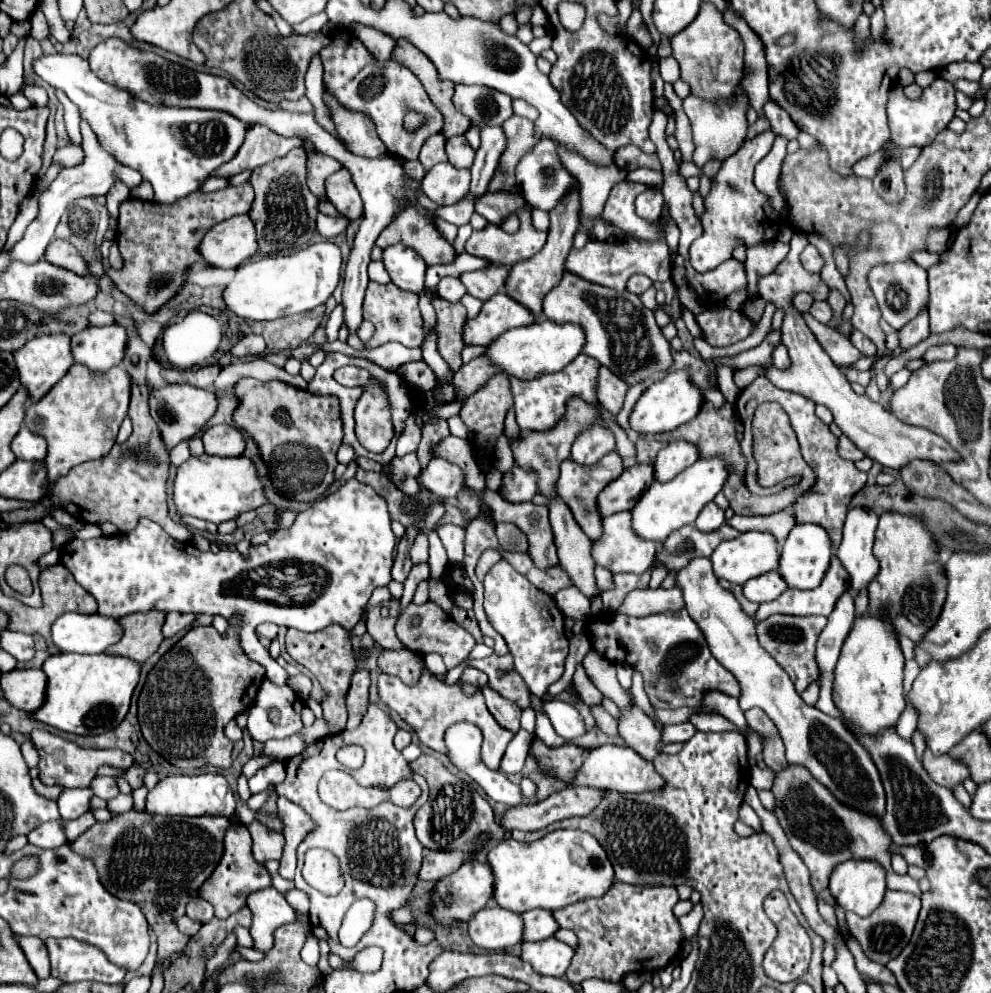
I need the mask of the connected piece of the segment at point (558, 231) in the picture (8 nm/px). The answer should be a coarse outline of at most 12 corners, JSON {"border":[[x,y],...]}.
{"border":[[580,186],[548,212],[536,256],[512,266],[506,294],[542,318],[580,228]]}

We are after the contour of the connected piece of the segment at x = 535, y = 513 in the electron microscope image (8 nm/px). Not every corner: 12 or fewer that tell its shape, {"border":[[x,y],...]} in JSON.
{"border":[[490,488],[476,492],[496,522],[514,522],[528,536],[536,566],[558,562],[546,506],[510,504]]}

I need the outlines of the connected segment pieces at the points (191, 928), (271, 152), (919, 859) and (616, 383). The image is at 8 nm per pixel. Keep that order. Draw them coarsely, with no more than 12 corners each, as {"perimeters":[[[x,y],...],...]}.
{"perimeters":[[[188,916],[178,918],[178,930],[186,936],[196,936],[200,922]],[[250,126],[236,158],[212,176],[254,170],[302,146],[268,126]],[[896,846],[908,864],[928,868],[928,854],[922,846]],[[608,368],[598,370],[596,396],[618,414],[626,396],[622,382]]]}

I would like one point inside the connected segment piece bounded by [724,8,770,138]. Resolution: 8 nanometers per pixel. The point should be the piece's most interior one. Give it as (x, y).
(755, 82)

